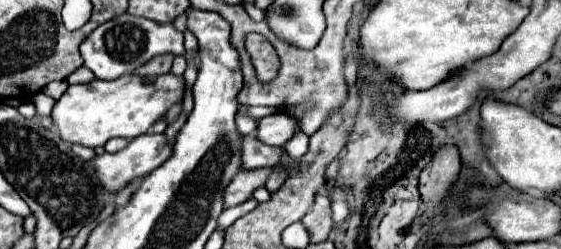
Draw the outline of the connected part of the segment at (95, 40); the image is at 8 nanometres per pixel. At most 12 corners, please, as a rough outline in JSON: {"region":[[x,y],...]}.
{"region":[[116,16],[82,44],[84,66],[114,80],[154,56],[184,56],[172,22]]}

